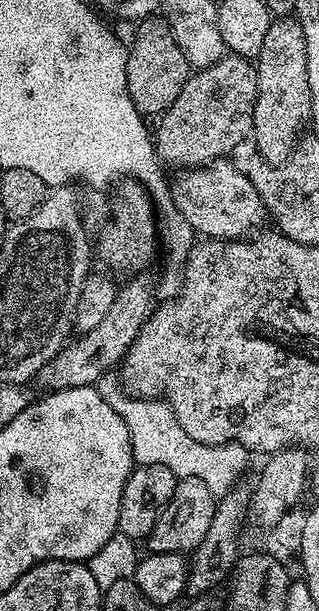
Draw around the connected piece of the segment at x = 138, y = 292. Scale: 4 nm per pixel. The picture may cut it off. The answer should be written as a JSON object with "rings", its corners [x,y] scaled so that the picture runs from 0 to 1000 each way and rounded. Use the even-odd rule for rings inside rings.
{"rings":[[[586,393],[586,399],[574,399],[574,419],[549,419],[549,412],[514,408],[517,432],[505,457],[486,468],[486,481],[464,478],[458,450],[448,448],[414,450],[401,457],[404,463],[379,465],[335,516],[323,519],[304,535],[245,548],[235,560],[229,556],[201,565],[194,574],[169,588],[147,591],[125,602],[110,625],[119,625],[147,642],[295,630],[320,614],[364,601],[411,570],[414,556],[436,550],[458,522],[476,517],[508,498],[533,496],[561,484],[564,475],[577,468],[577,455],[586,452],[586,432],[599,426],[614,399],[618,393]]]}

